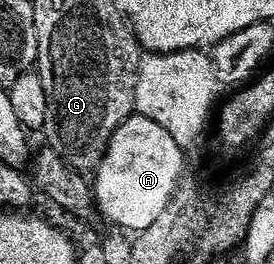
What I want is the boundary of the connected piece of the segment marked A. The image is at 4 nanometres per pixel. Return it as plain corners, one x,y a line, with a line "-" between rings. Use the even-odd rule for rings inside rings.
133,115
113,135
107,155
94,174
98,212
102,216
104,213
113,224
132,229
135,235
153,227
175,193
182,165
183,155
178,144
173,143
173,135
169,135
161,123

